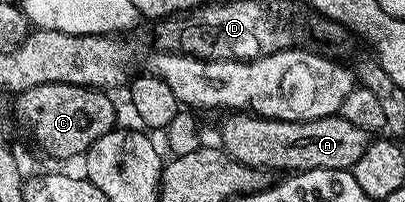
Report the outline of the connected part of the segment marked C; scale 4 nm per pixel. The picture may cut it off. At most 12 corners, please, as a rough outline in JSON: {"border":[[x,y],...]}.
{"border":[[39,84],[17,118],[53,158],[83,156],[118,125],[104,90]]}

